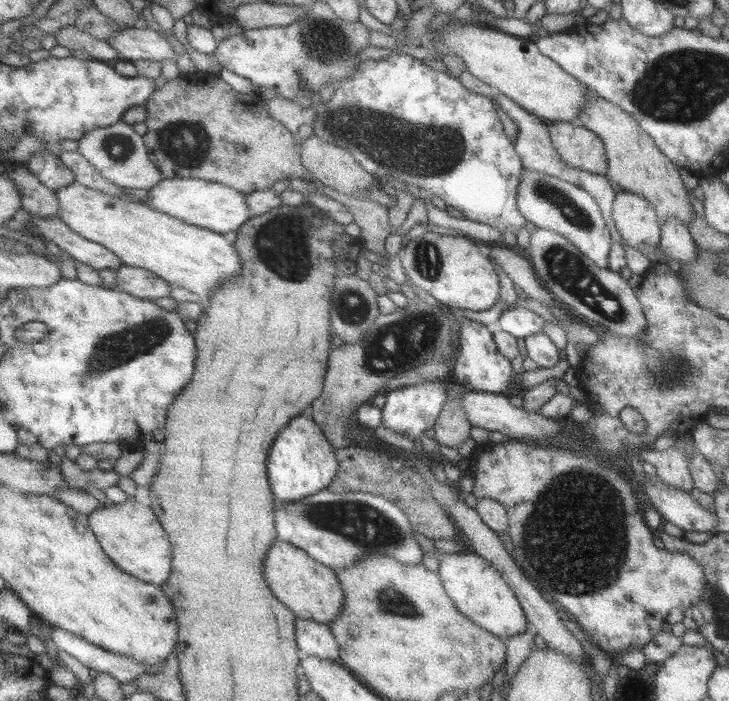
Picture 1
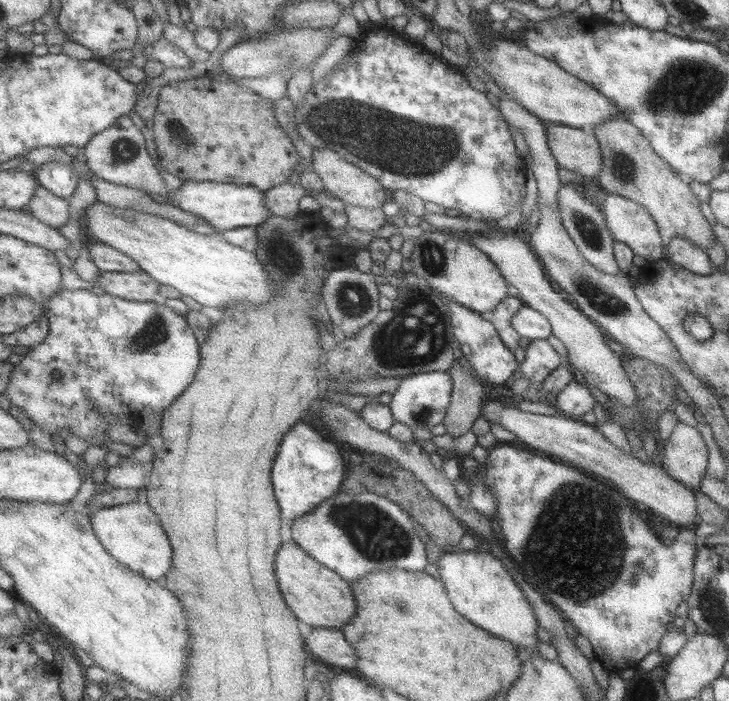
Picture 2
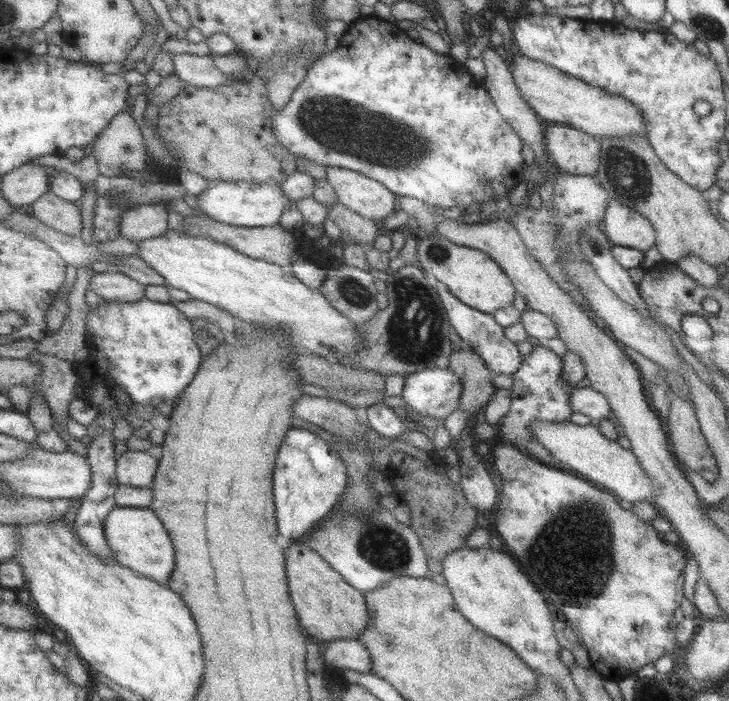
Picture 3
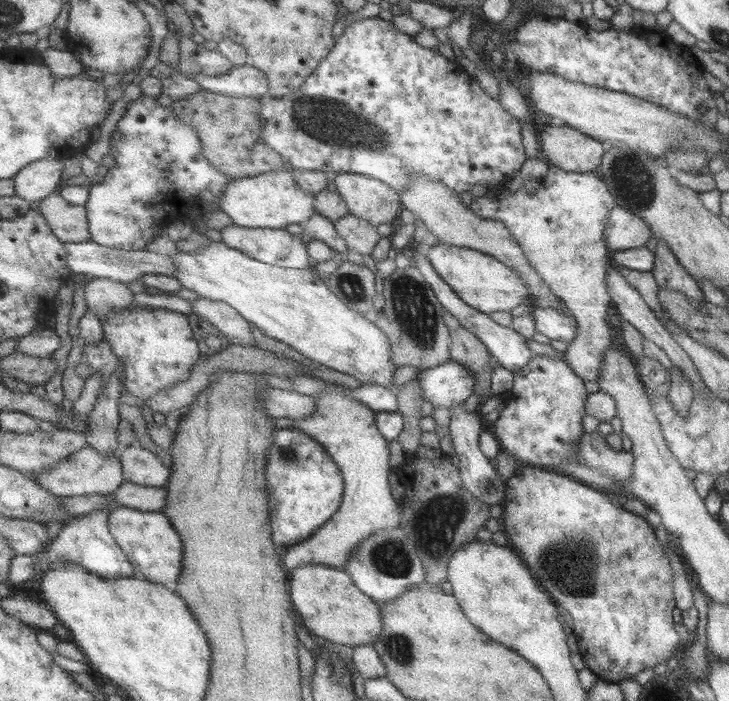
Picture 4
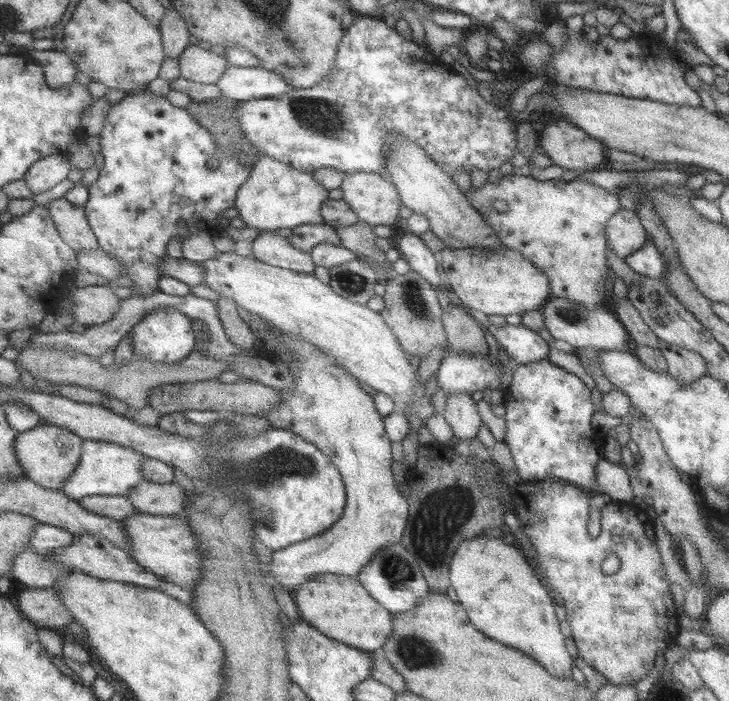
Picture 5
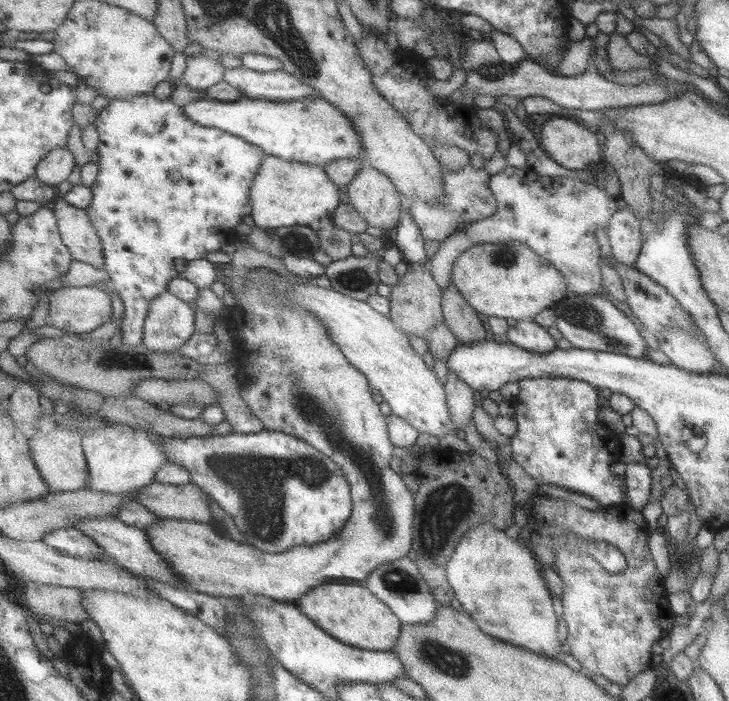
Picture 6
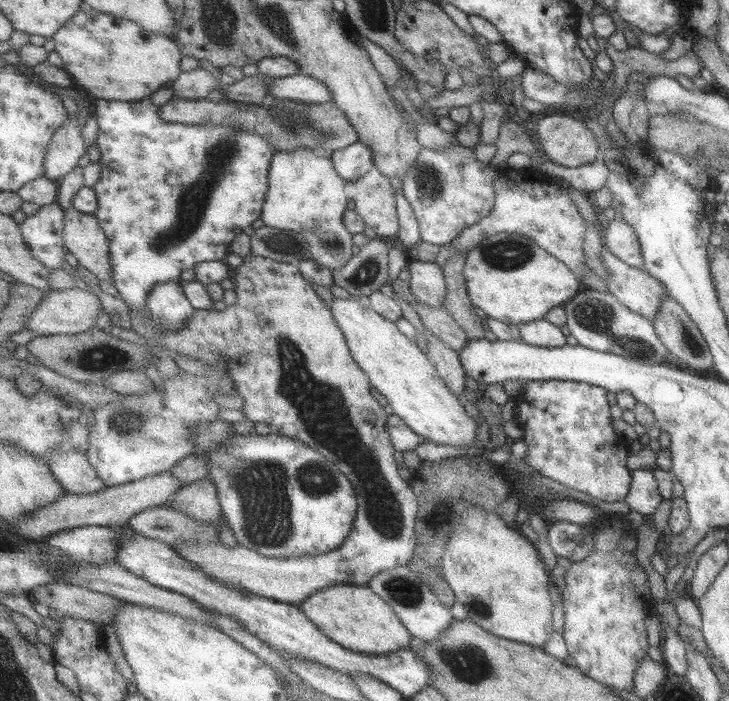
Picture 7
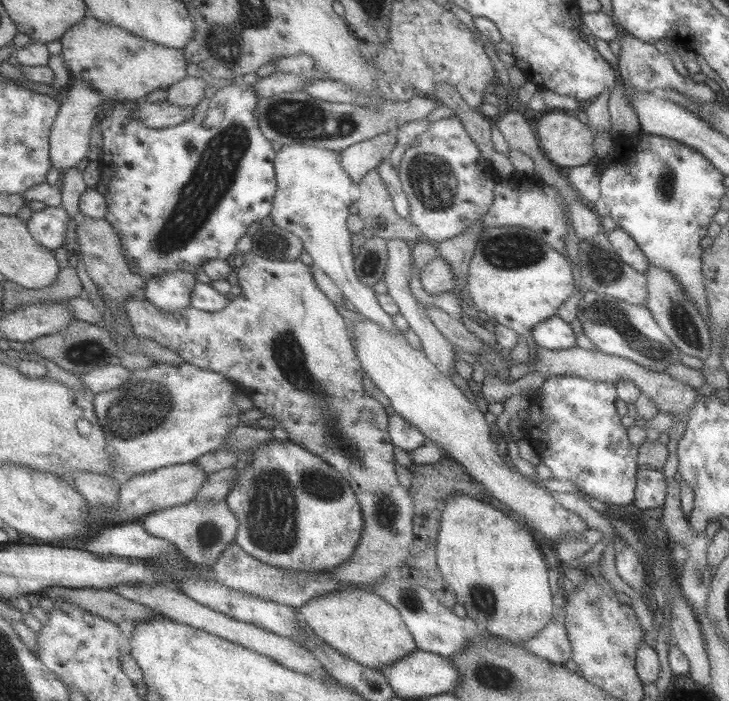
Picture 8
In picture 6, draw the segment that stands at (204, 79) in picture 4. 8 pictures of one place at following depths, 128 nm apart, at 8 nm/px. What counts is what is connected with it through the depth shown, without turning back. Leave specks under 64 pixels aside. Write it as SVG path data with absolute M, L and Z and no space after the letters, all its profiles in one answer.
M247 67L226 69L224 80L242 90L245 97L268 101L291 102L311 95L319 95L318 90L299 80L294 74L283 70L257 72Z

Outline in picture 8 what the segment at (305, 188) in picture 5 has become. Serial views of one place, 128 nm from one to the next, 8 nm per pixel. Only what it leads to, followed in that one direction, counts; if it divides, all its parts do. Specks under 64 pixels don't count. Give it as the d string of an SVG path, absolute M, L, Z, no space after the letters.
M300 143L284 145L278 152L275 166L278 189L270 214L273 222L302 238L313 266L319 266L329 274L361 316L369 317L369 320L389 332L401 334L395 328L391 315L379 302L375 290L355 274L355 254L351 250L353 232L349 230L348 218L351 204L356 204L357 184L343 168L340 151Z

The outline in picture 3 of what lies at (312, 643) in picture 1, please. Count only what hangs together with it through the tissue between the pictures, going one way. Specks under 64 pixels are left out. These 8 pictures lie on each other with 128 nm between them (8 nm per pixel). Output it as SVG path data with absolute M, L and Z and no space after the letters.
M357 639L321 640L328 668L372 672L373 659L369 649Z

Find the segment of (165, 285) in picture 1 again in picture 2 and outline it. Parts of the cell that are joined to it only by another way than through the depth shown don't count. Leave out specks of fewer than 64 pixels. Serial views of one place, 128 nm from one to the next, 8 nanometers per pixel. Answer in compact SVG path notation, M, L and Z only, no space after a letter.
M105 272L93 286L99 285L105 292L136 301L158 301L160 299L160 282L148 272Z

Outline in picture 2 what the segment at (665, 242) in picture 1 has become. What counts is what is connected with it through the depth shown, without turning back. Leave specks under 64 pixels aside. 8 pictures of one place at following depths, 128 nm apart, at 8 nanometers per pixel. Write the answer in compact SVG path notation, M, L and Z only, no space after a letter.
M675 235L666 247L662 248L662 256L695 274L713 273L712 262L708 259L706 251L682 236Z

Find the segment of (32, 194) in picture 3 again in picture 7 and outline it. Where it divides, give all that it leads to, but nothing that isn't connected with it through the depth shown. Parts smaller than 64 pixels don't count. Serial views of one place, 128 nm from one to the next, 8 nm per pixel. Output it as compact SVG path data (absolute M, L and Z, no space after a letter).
M70 114L67 124L55 134L46 156L46 177L60 181L79 166L81 156L87 152L78 114Z

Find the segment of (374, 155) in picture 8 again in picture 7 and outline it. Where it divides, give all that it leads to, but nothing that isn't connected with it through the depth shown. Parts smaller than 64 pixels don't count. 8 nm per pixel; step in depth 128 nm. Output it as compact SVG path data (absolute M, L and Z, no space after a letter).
M361 141L354 142L347 148L331 152L330 156L334 160L338 173L345 180L354 184L376 167L370 146Z

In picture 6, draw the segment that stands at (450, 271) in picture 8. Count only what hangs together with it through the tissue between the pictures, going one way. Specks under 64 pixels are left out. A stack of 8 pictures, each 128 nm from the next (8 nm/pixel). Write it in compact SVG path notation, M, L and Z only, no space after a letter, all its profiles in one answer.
M417 264L409 266L407 272L401 280L391 287L391 321L402 329L409 336L418 336L429 341L431 330L443 324L443 305L442 300L444 291L437 286L431 267L428 264Z

